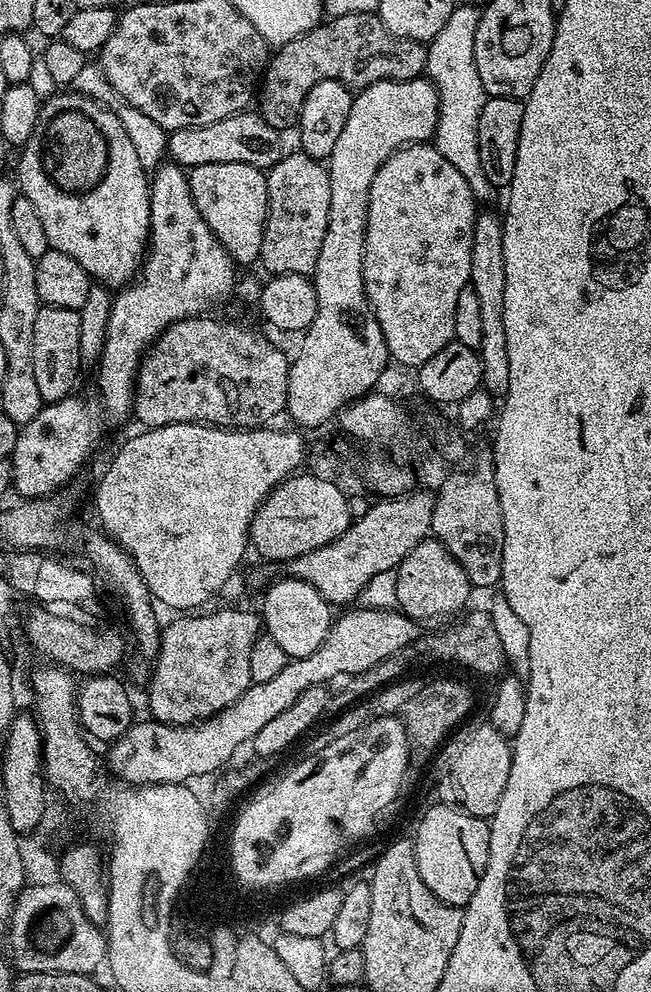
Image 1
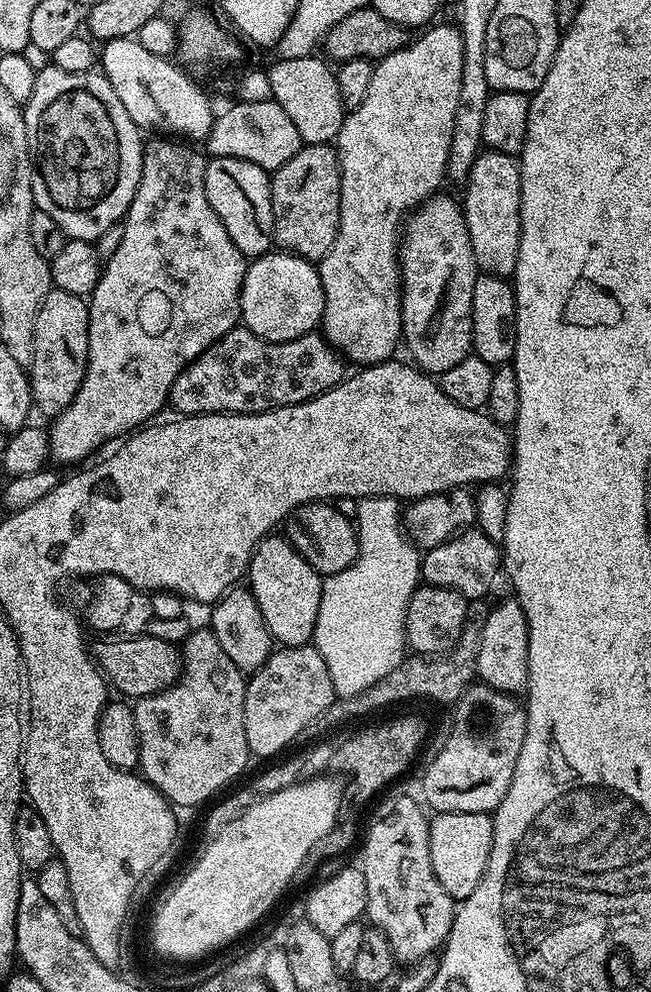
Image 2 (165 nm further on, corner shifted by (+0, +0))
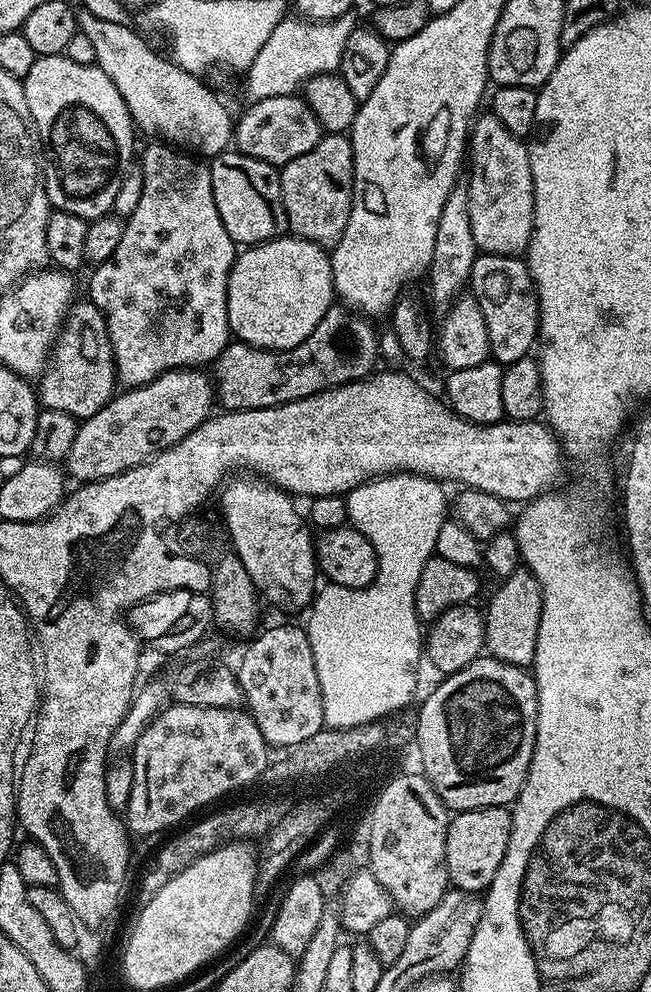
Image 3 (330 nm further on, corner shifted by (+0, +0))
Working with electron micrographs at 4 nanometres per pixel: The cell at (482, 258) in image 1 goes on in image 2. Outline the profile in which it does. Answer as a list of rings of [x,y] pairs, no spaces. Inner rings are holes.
[[[481,151],[480,155],[476,157],[474,166],[470,170],[463,188],[465,196],[462,196],[462,207],[477,269],[481,273],[490,276],[511,277],[516,270],[518,246],[520,245],[520,195],[522,194],[522,182],[520,181],[520,165],[517,157],[508,156],[505,152]]]

